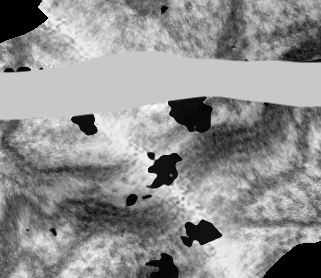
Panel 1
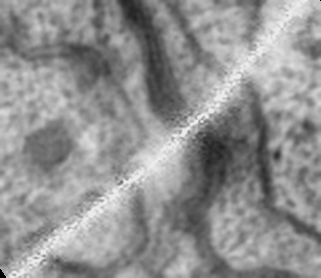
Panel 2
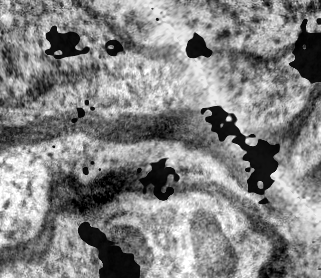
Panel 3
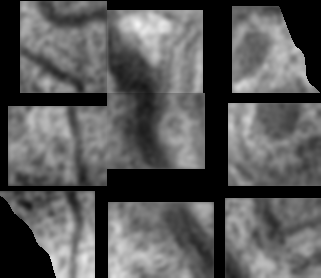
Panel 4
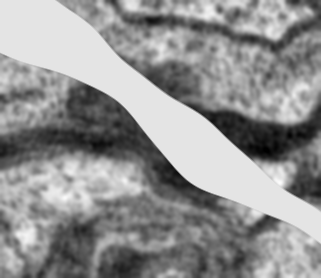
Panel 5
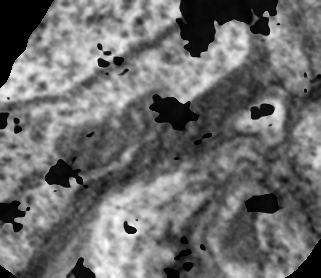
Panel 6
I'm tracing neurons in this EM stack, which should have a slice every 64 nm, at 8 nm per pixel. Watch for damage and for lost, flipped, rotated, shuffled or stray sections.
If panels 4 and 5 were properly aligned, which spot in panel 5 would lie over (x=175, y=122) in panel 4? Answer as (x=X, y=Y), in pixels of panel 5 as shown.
(x=145, y=178)

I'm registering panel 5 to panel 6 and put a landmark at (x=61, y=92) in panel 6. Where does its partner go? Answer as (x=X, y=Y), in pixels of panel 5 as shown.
(x=126, y=9)

